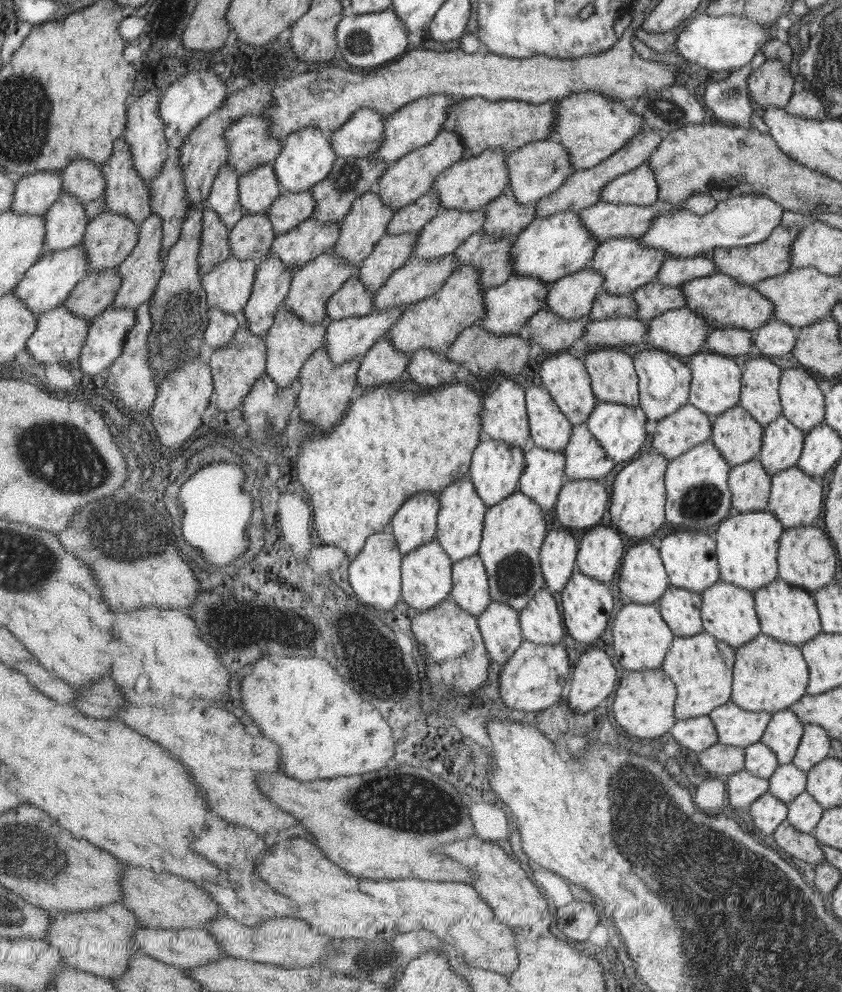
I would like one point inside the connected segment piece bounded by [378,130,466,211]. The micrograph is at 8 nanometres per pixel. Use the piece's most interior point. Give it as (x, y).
(413, 175)

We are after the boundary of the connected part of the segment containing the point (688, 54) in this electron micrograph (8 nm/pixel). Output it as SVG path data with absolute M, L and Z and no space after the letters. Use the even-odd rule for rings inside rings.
M745 14L742 16L698 16L696 20L692 20L686 30L680 34L675 50L685 60L689 60L694 64L699 64L702 68L709 71L741 69L745 64L750 63L754 54L761 50L764 42L769 41L766 36L767 29L776 26L778 30L784 29L786 32L792 27L794 22L798 22L795 17L790 15L782 15L776 19L776 23L772 25L764 25L758 23L755 18L748 18Z

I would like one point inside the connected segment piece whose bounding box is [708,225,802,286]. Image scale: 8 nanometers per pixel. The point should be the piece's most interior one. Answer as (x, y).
(772, 257)

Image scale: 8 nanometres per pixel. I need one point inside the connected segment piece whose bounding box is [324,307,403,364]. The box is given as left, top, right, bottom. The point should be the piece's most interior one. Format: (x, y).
(347, 339)

